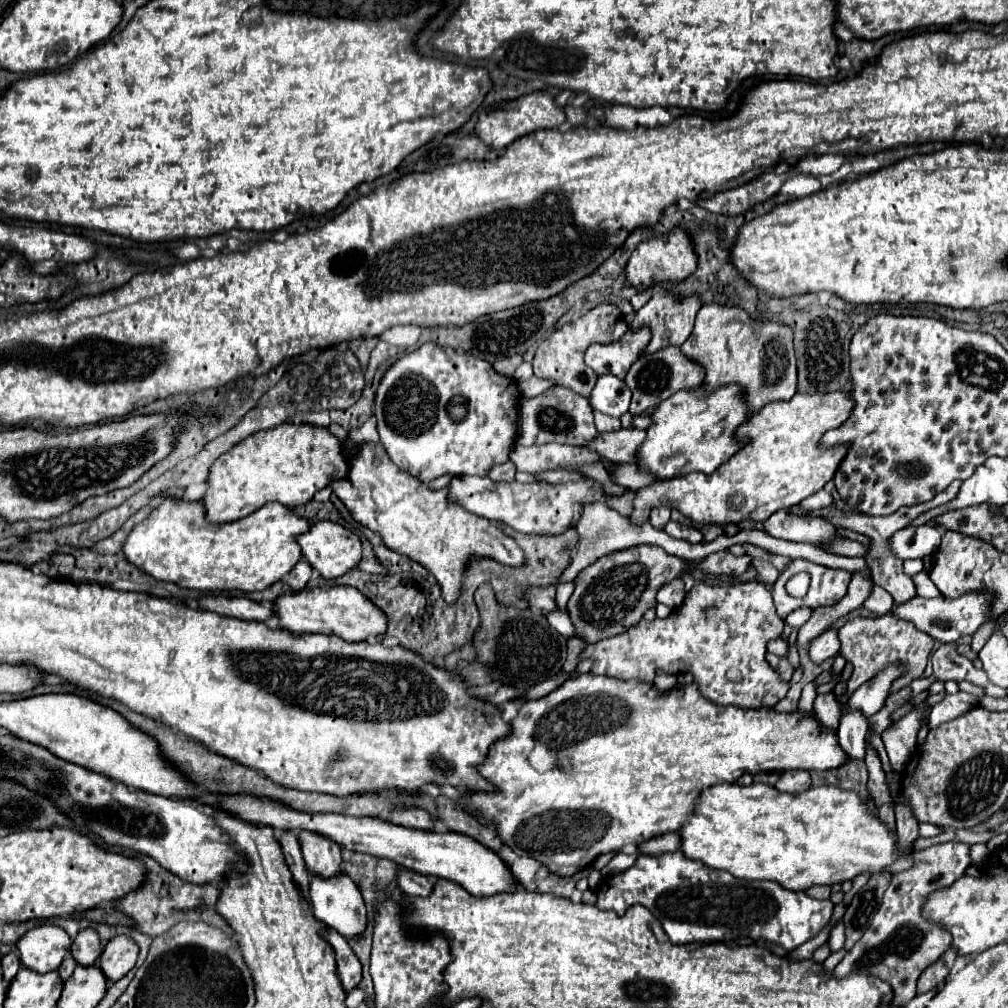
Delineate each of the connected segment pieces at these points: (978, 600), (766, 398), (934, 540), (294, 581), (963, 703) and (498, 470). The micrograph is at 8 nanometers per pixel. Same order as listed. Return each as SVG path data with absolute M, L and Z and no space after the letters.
M968 592L956 600L948 600L944 596L940 598L912 598L904 604L900 604L898 608L892 610L892 614L896 618L902 618L906 622L912 622L918 630L930 634L936 640L944 640L944 642L956 642L960 636L966 634L974 634L982 622L988 620L988 602L990 596L988 594L980 594L980 592Z
M720 304L702 306L696 316L694 332L682 344L680 350L688 360L694 360L704 366L706 392L712 392L728 384L738 384L742 388L742 396L746 400L748 412L756 412L774 400L790 400L796 394L796 358L792 348L792 330L776 322L756 322L742 308L720 306Z
M932 524L908 526L892 536L890 548L898 558L924 558L938 550L940 538L940 532Z
M300 558L298 564L292 568L292 572L288 572L288 576L284 580L292 590L298 592L306 586L306 582L310 580L310 574L312 574L312 566L304 558Z
M946 694L941 702L934 704L934 712L930 714L930 730L938 728L940 724L944 724L948 720L954 720L954 718L962 716L964 712L968 712L976 704L978 704L978 700L974 696L968 696L968 694Z
M508 460L508 462L492 468L488 472L488 478L492 482L514 482L514 474L516 474L516 466L514 466L514 462Z

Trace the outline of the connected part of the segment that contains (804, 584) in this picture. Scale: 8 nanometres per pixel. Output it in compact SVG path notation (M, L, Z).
M802 572L793 576L786 584L787 592L796 598L802 598L806 595L810 583L810 575Z

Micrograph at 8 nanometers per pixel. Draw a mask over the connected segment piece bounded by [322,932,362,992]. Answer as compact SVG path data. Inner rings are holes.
M324 932L322 934L334 948L336 952L336 964L338 964L338 978L342 982L342 988L346 992L350 992L352 988L356 988L362 980L362 964L356 958L356 954L352 952L352 948L348 946L348 942L344 940L344 936L340 936L338 932Z

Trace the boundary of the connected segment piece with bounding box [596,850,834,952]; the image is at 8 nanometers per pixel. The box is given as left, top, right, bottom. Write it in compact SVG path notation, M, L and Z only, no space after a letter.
M680 850L658 854L658 856L640 854L628 870L602 878L602 882L598 884L596 896L598 896L596 906L600 910L614 910L620 916L634 904L646 906L660 920L672 944L730 942L732 934L734 934L732 938L744 934L752 940L776 942L788 952L798 948L806 940L814 938L822 928L826 928L834 912L834 904L830 900L816 900L816 898L810 898L806 892L792 892L782 888L776 882L758 882L758 880L752 882L752 880L734 878L728 872L712 870L698 860L688 860Z

